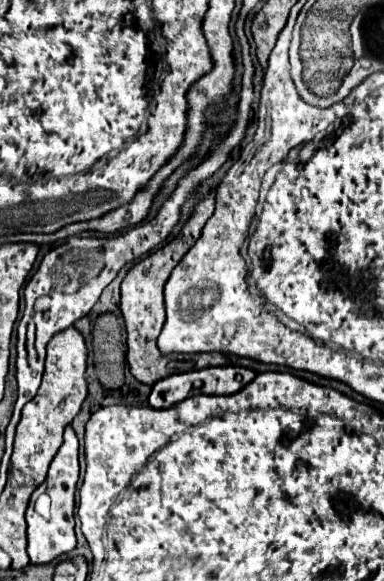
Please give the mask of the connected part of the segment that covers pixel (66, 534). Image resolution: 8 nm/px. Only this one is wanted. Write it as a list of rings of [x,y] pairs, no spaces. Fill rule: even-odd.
[[[72,426],[64,430],[64,442],[56,452],[46,480],[34,490],[28,510],[26,510],[26,524],[28,524],[28,556],[32,564],[44,564],[54,560],[60,554],[74,550],[76,536],[74,536],[74,488],[80,478],[80,464],[78,464],[78,438]],[[40,496],[48,496],[50,504],[44,514],[38,512],[36,500]]]

